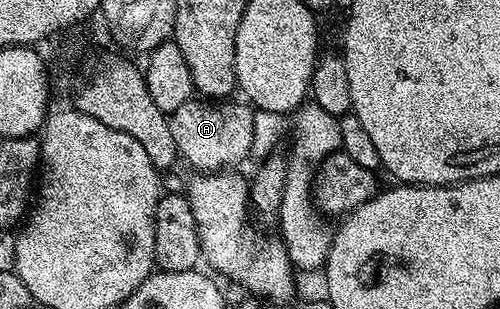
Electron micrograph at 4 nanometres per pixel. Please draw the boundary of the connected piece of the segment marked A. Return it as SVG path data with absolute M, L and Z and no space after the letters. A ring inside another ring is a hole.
M193 98L167 117L177 153L183 159L185 157L195 171L215 172L234 168L251 155L255 111L247 103L232 101L211 102Z

